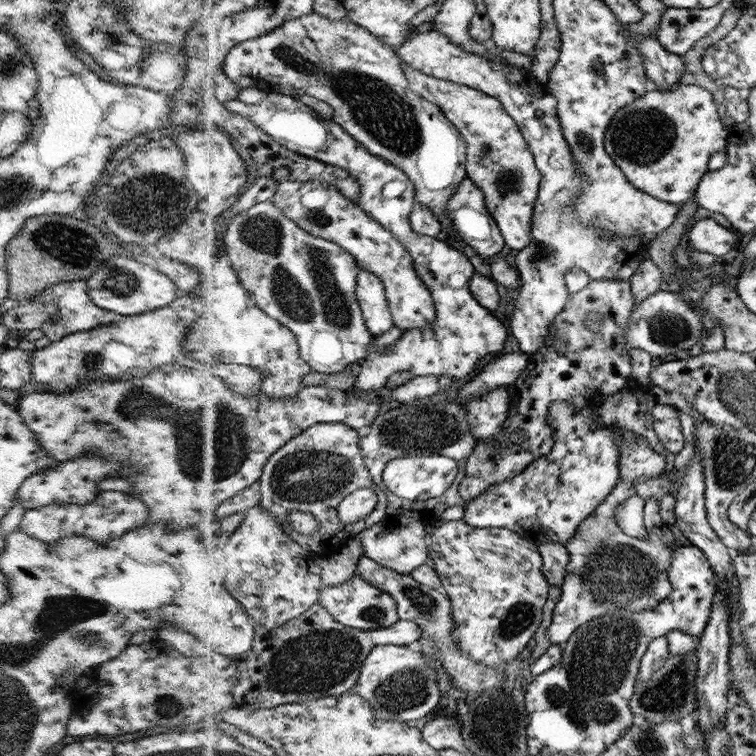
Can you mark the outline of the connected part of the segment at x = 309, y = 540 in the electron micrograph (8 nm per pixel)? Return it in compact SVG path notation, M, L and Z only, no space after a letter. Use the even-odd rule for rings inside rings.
M344 423L318 424L304 431L290 443L283 446L270 460L261 480L263 493L262 508L271 508L284 524L284 532L299 542L310 553L312 568L320 574L319 558L330 554L342 554L343 543L352 536L361 535L368 528L383 522L388 515L389 496L374 480L362 447L363 432ZM361 488L373 488L380 498L380 508L369 514L354 526L344 523L337 510L339 504ZM294 511L315 514L321 525L314 534L302 534L290 526L289 514Z

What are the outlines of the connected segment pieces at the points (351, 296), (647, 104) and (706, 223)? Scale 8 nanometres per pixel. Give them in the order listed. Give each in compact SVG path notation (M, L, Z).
M273 200L257 204L250 208L250 210L236 215L235 219L231 222L230 228L224 233L222 242L228 256L232 259L236 272L238 272L240 279L242 279L242 282L246 285L248 291L250 291L254 299L256 299L256 303L270 315L270 317L276 318L276 320L290 327L296 333L301 347L302 358L313 366L314 371L338 374L339 372L344 372L346 369L351 369L354 363L365 363L368 358L372 357L372 344L376 342L378 335L372 332L368 326L367 318L360 305L359 297L356 294L356 288L359 287L360 266L357 263L357 258L354 253L351 253L347 248L331 240L314 236L314 234L302 228L293 218L290 218L283 209L278 208L278 205Z
M679 84L670 90L649 87L639 99L622 107L611 119L605 134L605 149L637 189L658 200L680 206L695 194L702 177L710 171L710 155L713 152L726 152L730 130L723 125L719 116L719 102L711 92L695 84Z
M710 217L695 221L686 235L687 244L690 244L691 248L716 257L729 258L738 245L734 229L728 229Z

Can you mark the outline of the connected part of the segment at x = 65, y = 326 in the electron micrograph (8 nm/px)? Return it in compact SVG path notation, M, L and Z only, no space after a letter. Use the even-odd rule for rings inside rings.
M86 280L59 283L40 292L38 300L58 307L58 321L46 322L40 329L50 341L78 331L88 331L112 324L104 309L96 307L88 296Z

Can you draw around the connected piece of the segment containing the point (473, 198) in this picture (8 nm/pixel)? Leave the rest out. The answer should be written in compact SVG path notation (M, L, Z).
M466 177L452 195L452 200L448 207L449 220L452 221L454 230L457 230L460 238L466 245L472 246L475 253L481 257L488 258L498 255L503 251L506 241L503 239L503 233L498 227L495 227L495 219L491 216L490 210L486 205L486 197L483 191Z

